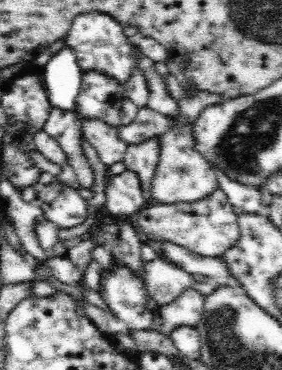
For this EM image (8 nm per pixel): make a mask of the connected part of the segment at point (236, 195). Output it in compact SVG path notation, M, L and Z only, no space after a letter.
M216 169L216 175L218 175L218 181L220 181L220 189L228 195L228 201L232 203L232 207L236 211L242 211L242 213L260 213L260 191L254 189L254 187L248 187L248 185L240 185L232 179L228 179L222 171Z

